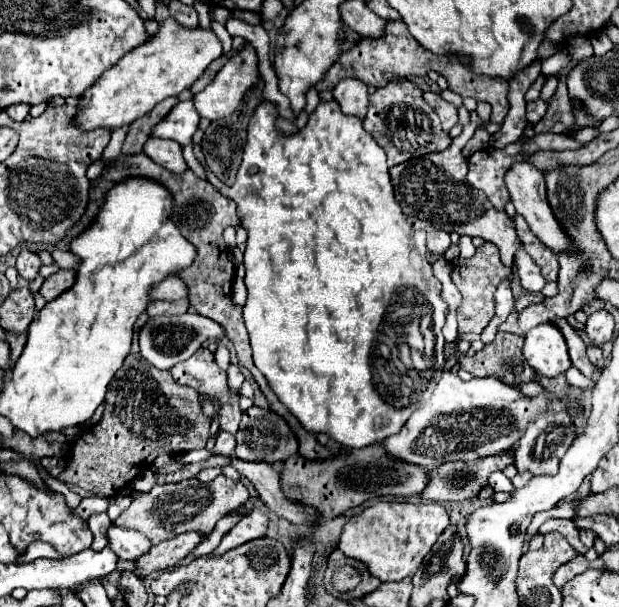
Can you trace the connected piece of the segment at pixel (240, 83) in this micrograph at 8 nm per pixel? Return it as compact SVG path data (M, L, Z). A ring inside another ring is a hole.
M248 45L238 55L234 55L234 57L228 59L228 63L216 73L214 81L208 83L204 91L200 91L200 93L194 95L194 107L196 107L198 115L206 117L210 121L228 117L230 113L236 111L236 107L242 101L246 89L250 89L256 83L256 77L258 77L258 57L256 57L254 47Z

